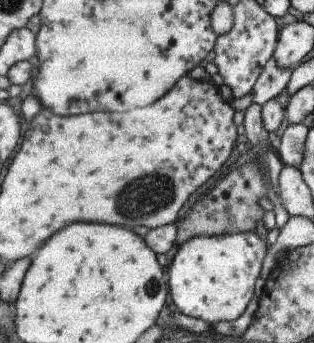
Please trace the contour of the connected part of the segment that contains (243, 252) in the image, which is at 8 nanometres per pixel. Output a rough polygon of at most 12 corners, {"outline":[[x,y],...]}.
{"outline":[[255,232],[197,236],[167,293],[207,325],[236,320],[266,254]]}

